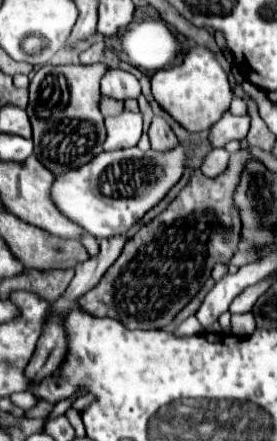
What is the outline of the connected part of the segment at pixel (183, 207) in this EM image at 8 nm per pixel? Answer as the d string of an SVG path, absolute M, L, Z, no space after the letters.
M248 149L234 153L228 173L218 179L208 179L196 171L168 209L124 245L122 255L104 273L102 281L80 299L80 307L94 317L102 317L104 311L106 317L124 323L128 329L166 327L210 277L214 263L224 263L238 249L240 219L232 209L232 189L244 161L250 159Z

